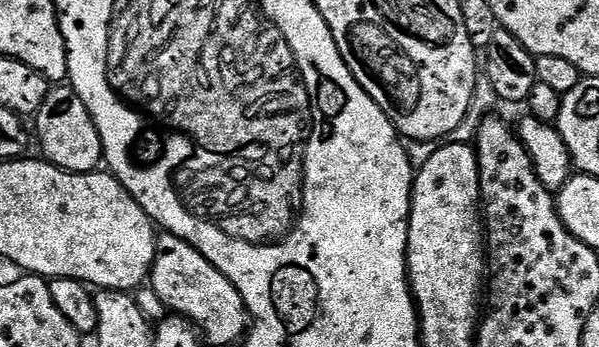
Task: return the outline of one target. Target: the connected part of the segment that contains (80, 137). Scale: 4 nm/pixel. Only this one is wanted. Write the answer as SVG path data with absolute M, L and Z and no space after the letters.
M55 85L50 88L39 112L34 115L35 131L39 134L42 158L62 171L74 175L84 175L96 170L104 162L103 142L97 133L97 125L85 109L85 101L69 85Z

